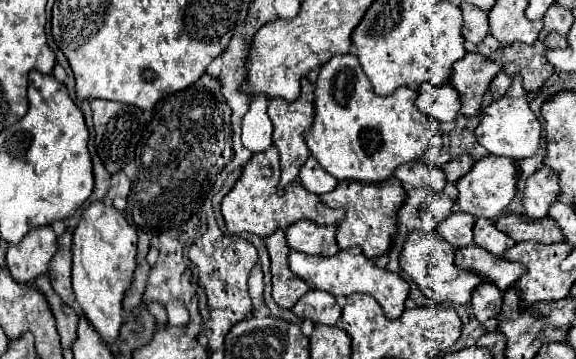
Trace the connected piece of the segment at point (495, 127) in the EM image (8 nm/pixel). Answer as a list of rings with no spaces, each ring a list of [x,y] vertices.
[[[515,76],[507,94],[497,100],[491,102],[489,106],[485,106],[481,110],[481,122],[475,128],[475,136],[477,142],[495,156],[507,156],[513,160],[523,160],[529,156],[535,156],[539,150],[539,142],[541,142],[541,124],[537,120],[537,116],[533,114],[533,110],[529,108],[527,96],[525,96],[525,88],[523,88],[523,78]]]

